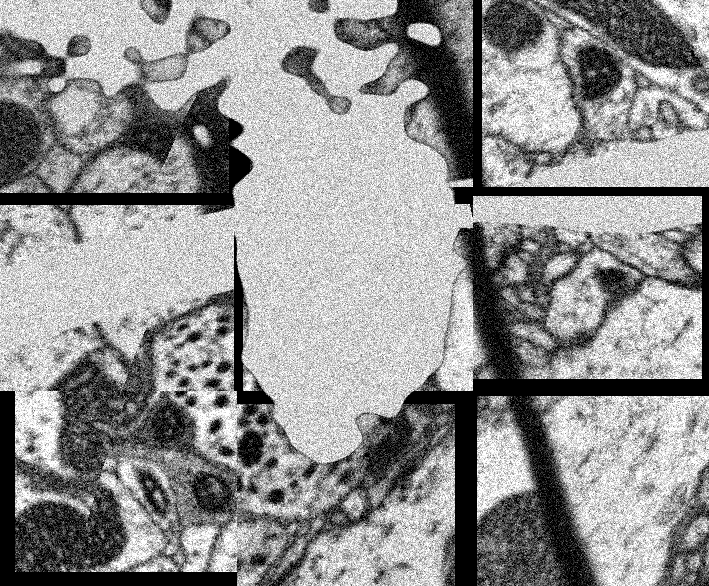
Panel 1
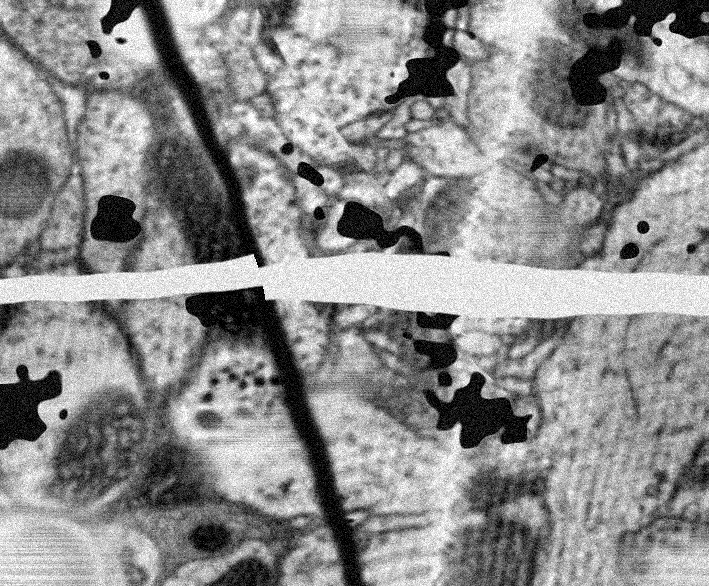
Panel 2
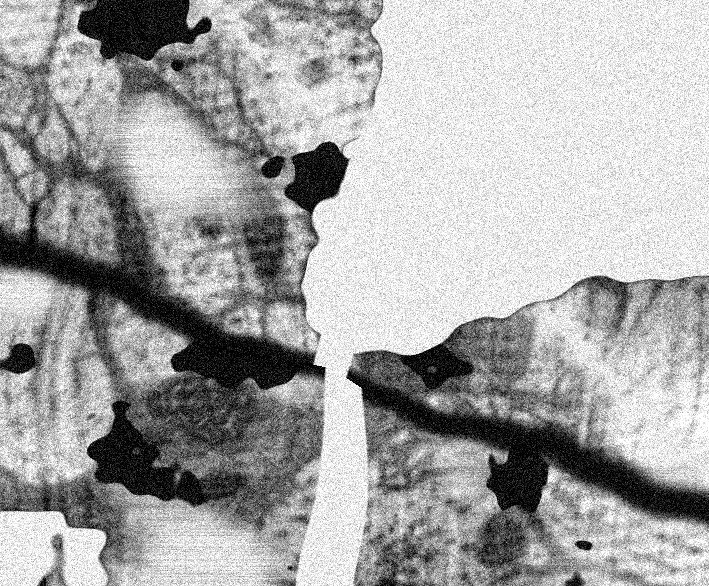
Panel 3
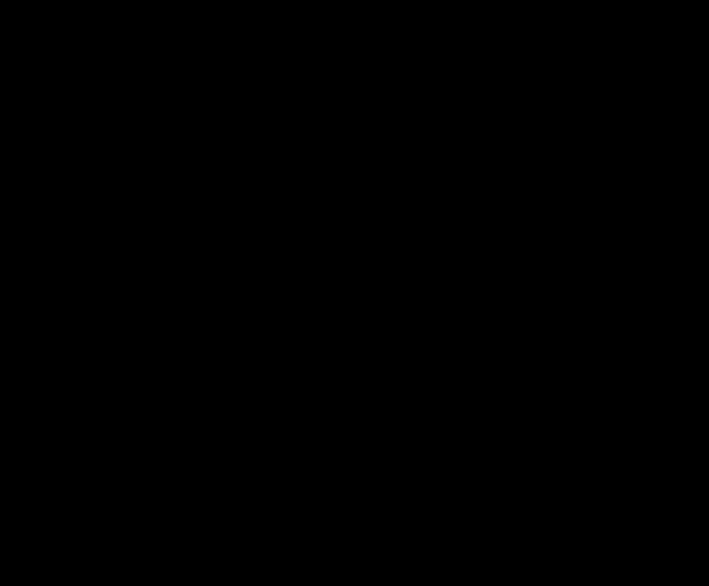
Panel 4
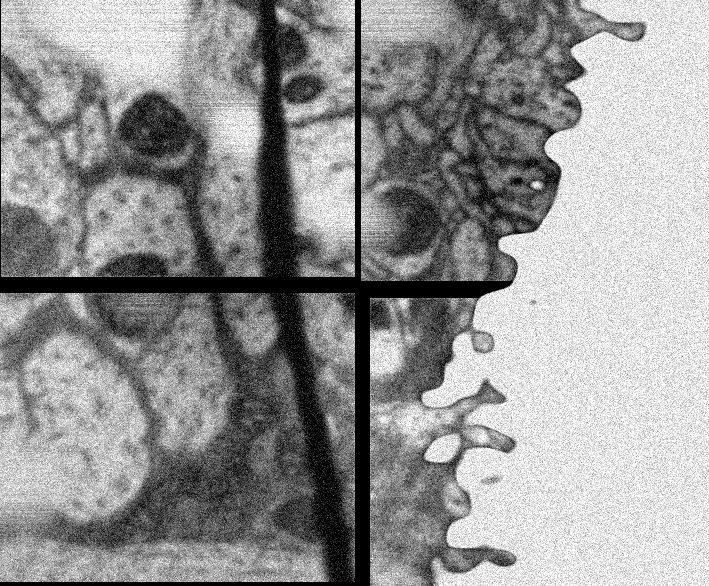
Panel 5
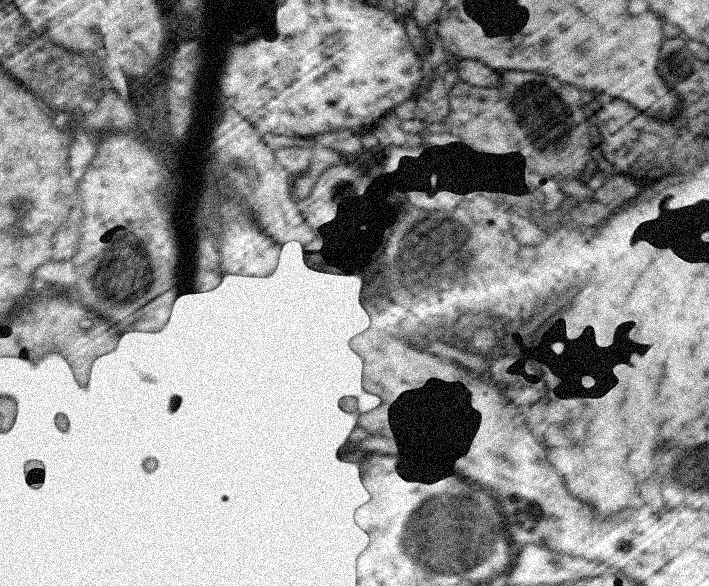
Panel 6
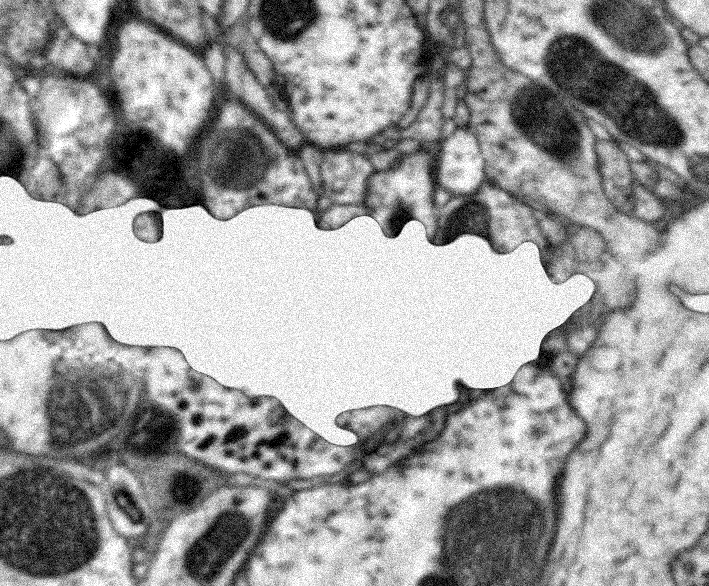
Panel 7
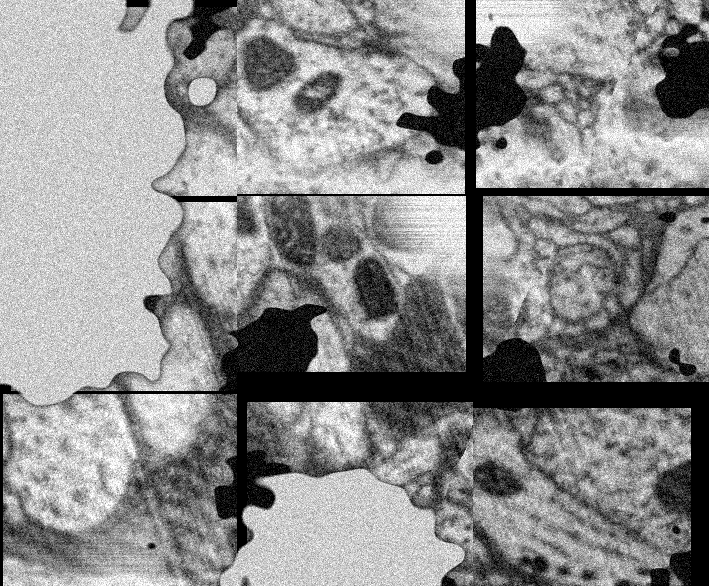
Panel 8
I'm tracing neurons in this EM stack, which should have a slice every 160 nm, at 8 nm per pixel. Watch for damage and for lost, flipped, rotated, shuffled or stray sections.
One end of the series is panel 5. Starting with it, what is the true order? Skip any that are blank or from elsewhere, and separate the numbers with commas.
5, 8, 3, 6, 2, 7, 1

